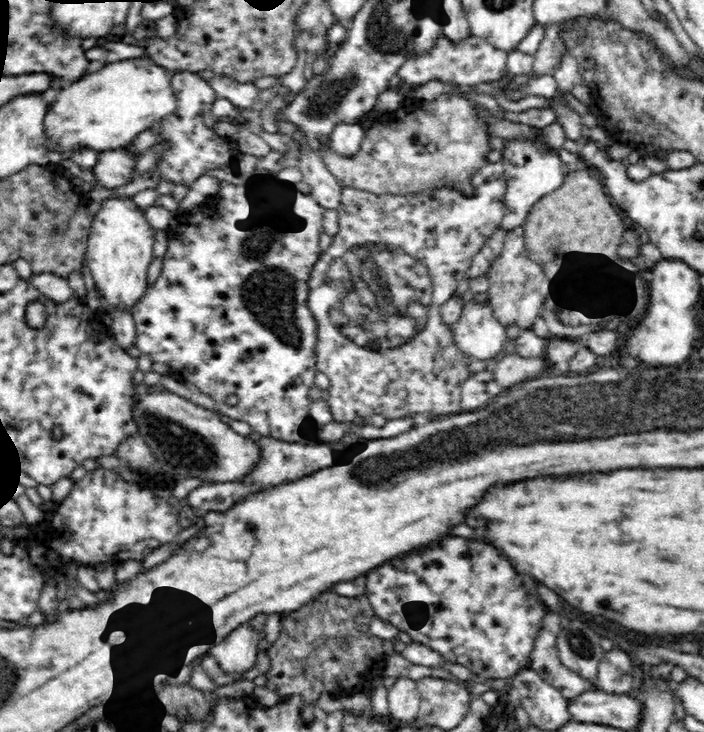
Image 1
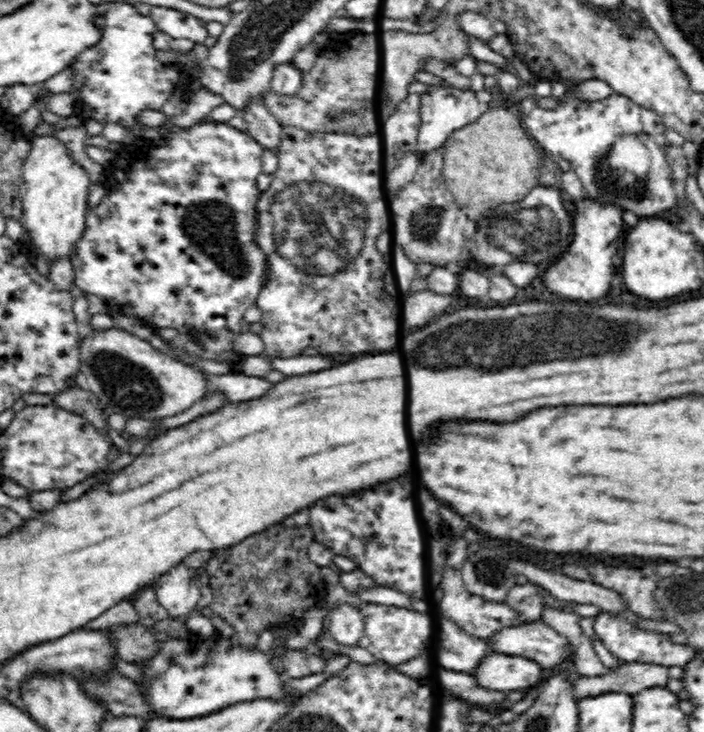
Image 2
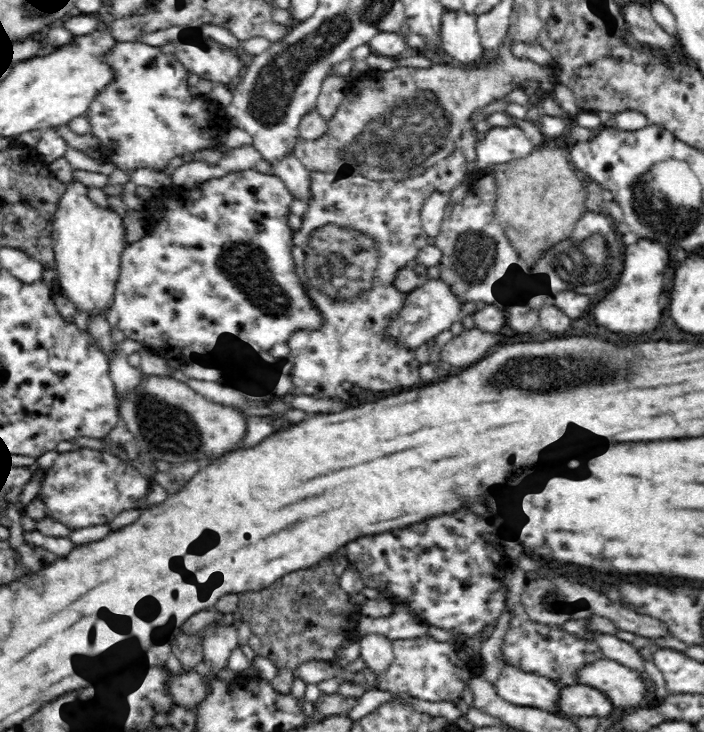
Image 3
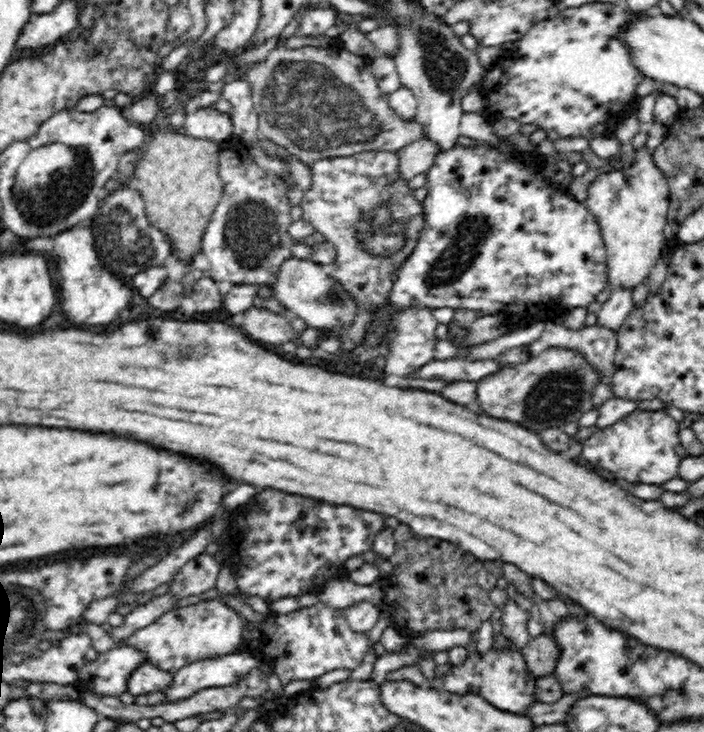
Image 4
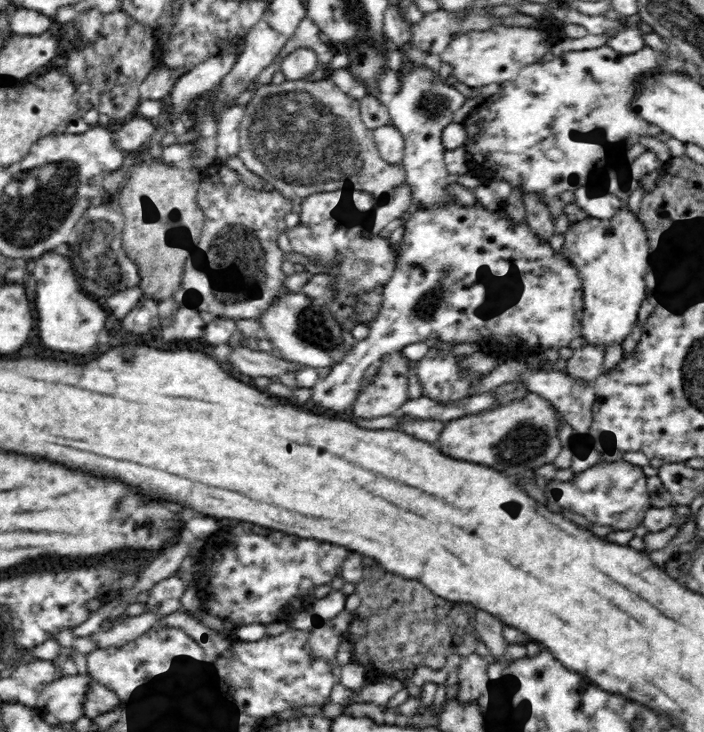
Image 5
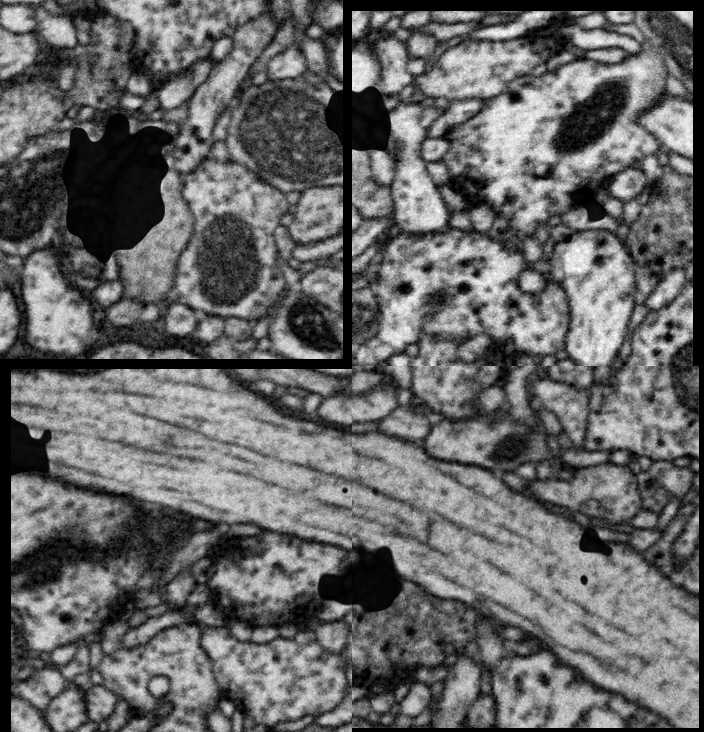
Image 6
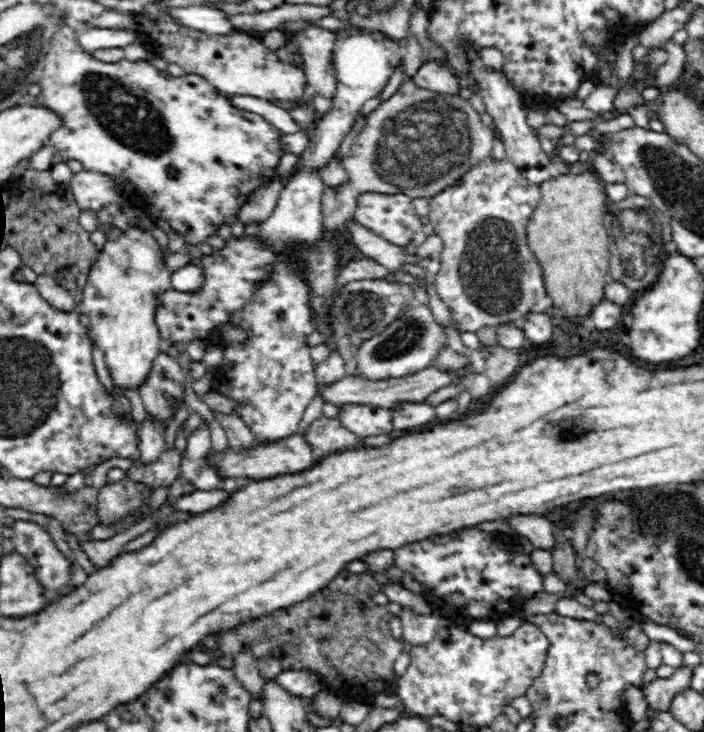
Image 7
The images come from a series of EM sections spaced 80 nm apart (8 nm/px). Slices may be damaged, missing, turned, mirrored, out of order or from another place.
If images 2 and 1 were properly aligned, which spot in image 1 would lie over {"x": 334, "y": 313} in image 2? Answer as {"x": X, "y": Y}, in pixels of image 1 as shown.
{"x": 395, "y": 384}

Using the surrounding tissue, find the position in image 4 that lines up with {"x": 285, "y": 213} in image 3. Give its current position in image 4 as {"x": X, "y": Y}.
{"x": 435, "y": 178}

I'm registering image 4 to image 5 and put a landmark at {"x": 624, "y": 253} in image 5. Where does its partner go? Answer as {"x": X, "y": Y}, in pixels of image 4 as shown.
{"x": 642, "y": 209}

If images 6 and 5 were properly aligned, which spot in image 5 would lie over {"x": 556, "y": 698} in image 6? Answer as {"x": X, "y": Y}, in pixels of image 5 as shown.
{"x": 561, "y": 702}

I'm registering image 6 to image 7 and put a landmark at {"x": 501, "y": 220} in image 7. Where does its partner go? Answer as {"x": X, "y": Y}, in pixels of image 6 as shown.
{"x": 218, "y": 217}

